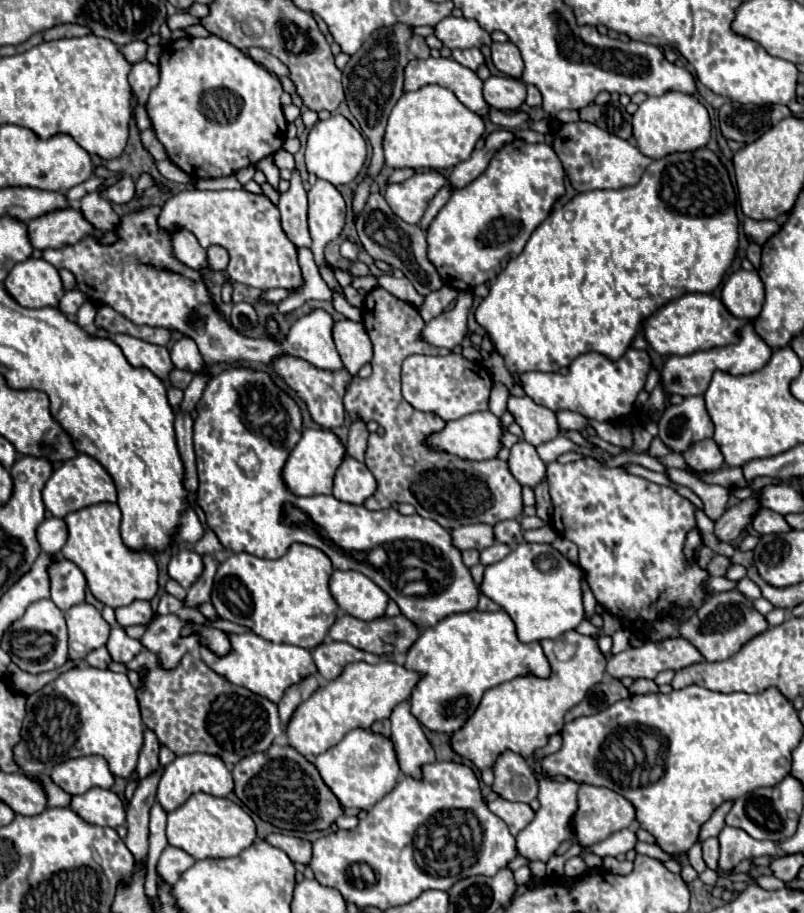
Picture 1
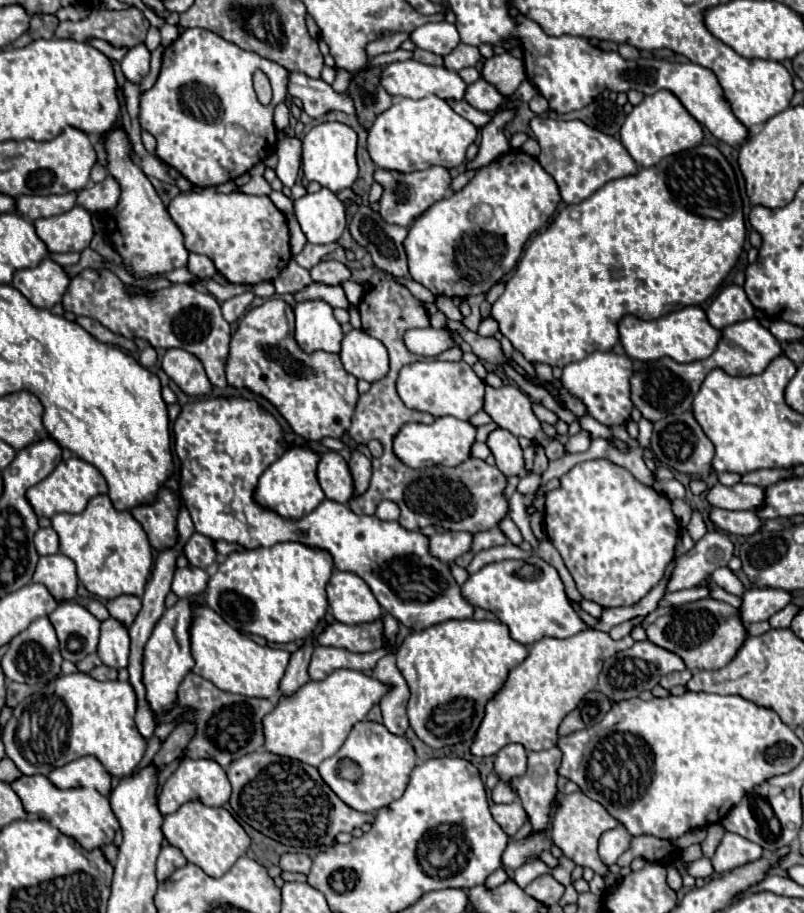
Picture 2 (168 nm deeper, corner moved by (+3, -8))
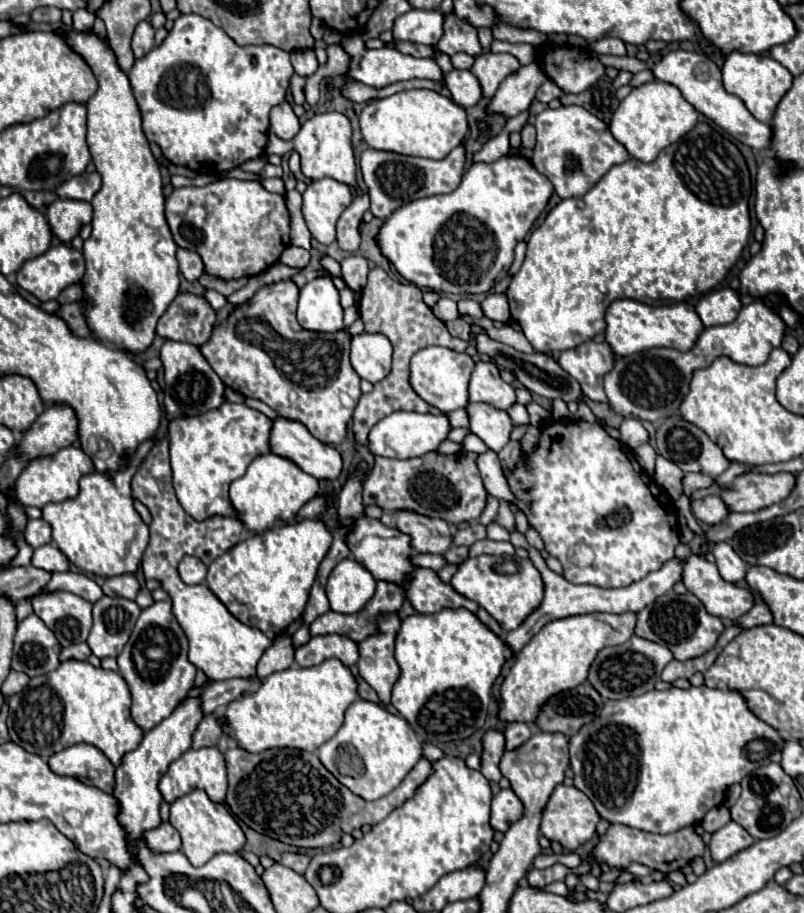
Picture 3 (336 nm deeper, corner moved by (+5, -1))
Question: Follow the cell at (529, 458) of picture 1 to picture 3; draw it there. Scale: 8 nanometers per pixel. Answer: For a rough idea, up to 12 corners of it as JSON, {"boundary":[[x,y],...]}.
{"boundary":[[469,403],[471,431],[495,453],[513,421],[487,403]]}

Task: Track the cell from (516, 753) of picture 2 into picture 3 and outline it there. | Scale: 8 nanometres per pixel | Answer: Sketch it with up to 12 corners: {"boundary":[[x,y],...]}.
{"boundary":[[509,723],[505,749],[513,751],[531,737],[527,723]]}

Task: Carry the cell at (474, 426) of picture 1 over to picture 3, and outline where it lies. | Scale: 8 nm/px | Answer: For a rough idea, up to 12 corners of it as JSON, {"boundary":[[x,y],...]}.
{"boundary":[[395,411],[369,433],[369,451],[413,459],[437,451],[449,417]]}

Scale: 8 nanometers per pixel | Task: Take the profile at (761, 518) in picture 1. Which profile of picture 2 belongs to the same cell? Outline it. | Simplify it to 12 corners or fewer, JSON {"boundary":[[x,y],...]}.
{"boundary":[[711,508],[721,532],[749,536],[763,524],[755,512]]}

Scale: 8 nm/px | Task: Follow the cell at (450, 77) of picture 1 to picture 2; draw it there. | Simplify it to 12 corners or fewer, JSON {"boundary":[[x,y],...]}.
{"boundary":[[417,60],[387,64],[381,86],[391,96],[465,96],[453,70]]}

